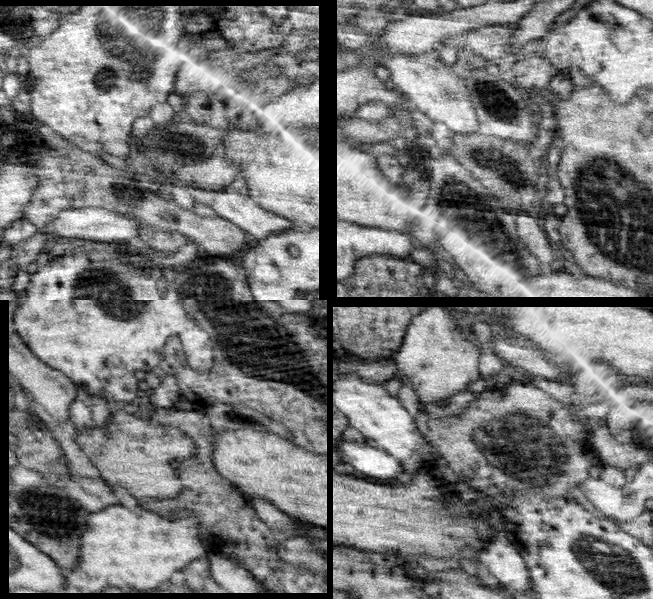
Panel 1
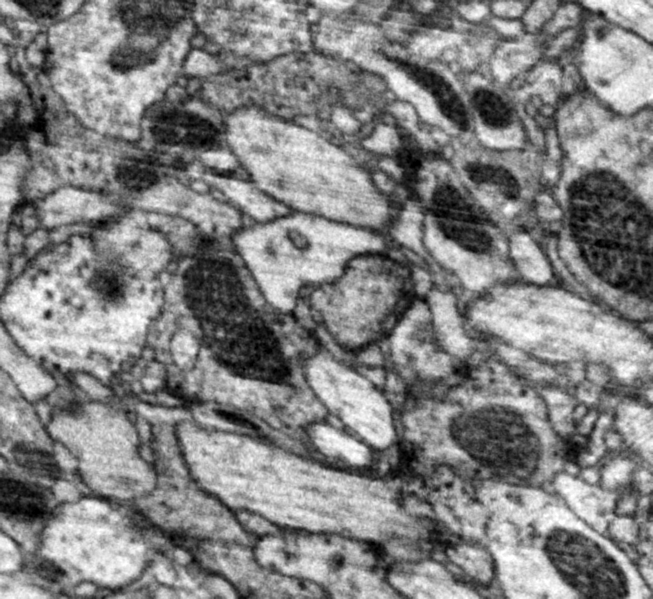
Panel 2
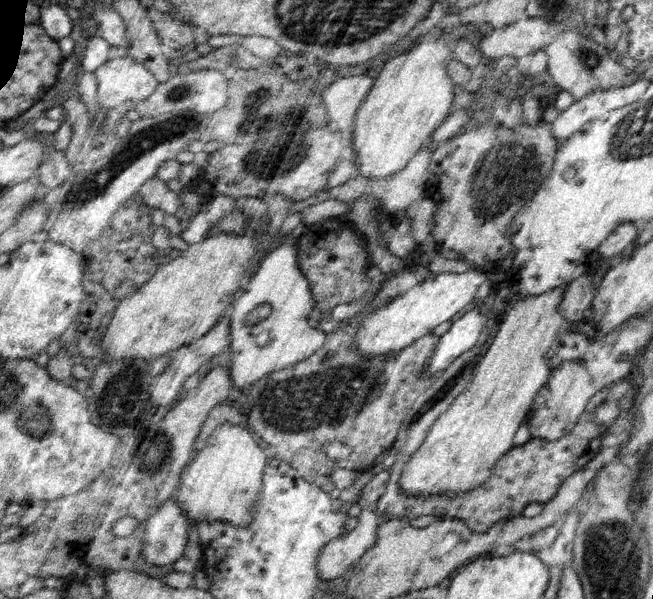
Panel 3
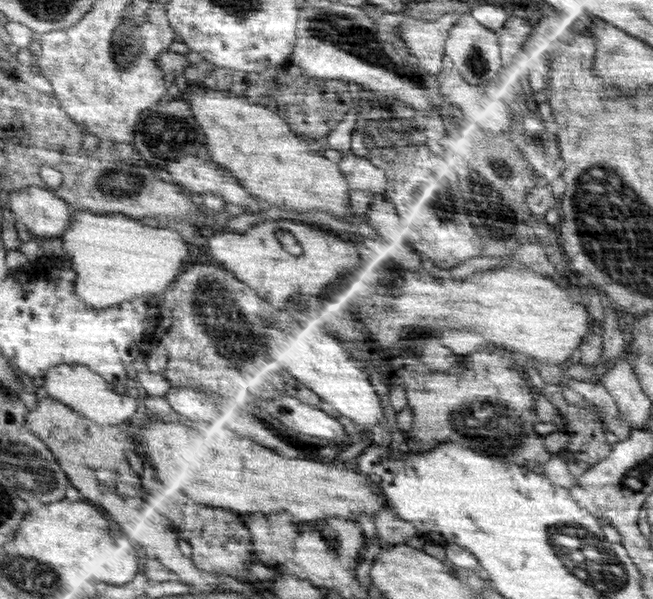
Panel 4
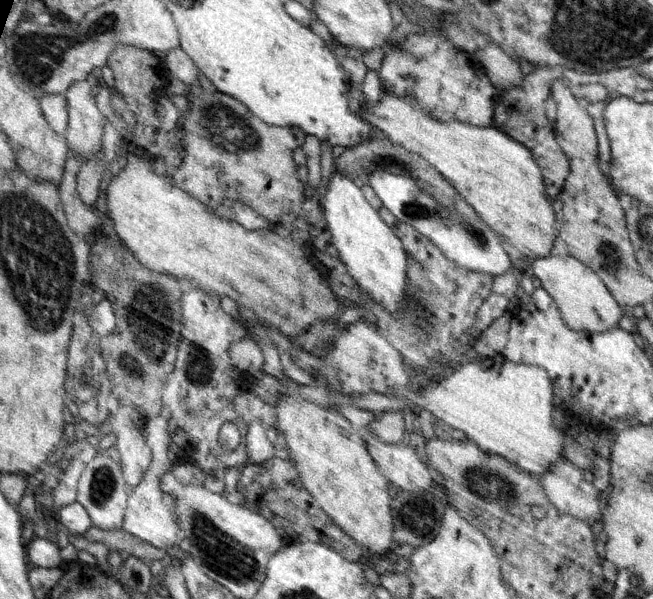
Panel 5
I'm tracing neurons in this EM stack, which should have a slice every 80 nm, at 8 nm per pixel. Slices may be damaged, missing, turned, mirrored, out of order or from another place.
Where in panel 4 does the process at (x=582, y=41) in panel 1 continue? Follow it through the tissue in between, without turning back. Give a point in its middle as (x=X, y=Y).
(x=630, y=64)

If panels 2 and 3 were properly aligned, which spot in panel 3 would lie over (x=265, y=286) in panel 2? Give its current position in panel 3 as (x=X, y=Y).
(x=297, y=355)

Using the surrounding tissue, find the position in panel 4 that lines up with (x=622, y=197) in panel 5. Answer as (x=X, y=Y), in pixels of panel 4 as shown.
(x=77, y=499)

